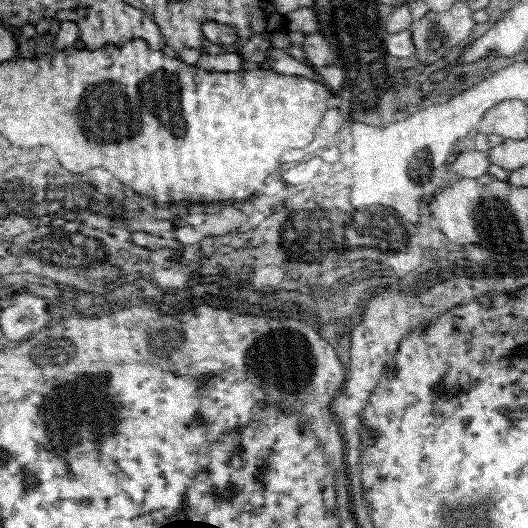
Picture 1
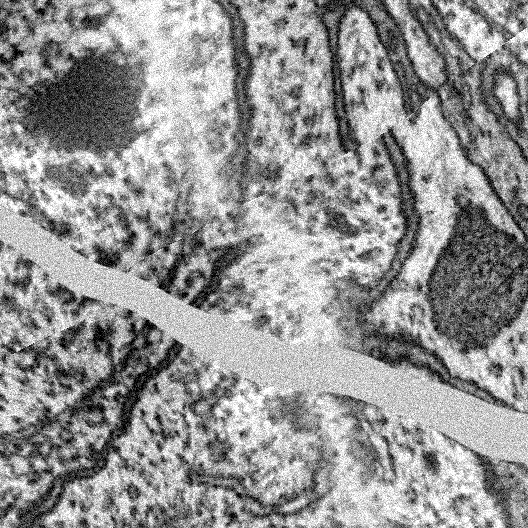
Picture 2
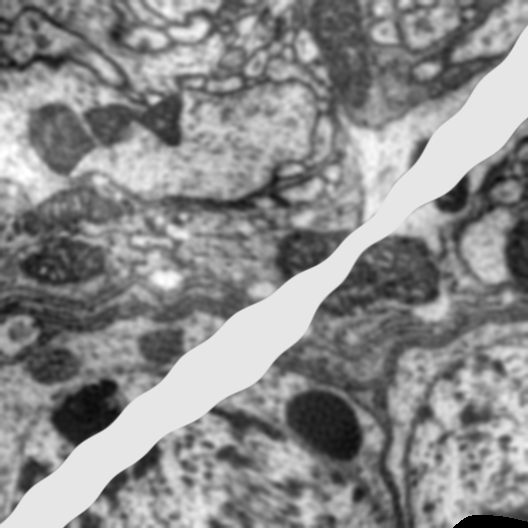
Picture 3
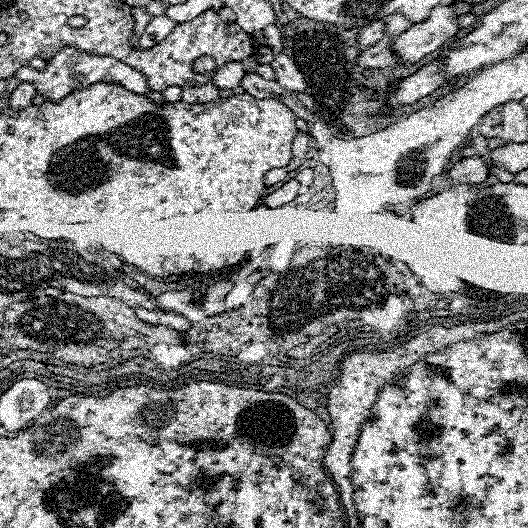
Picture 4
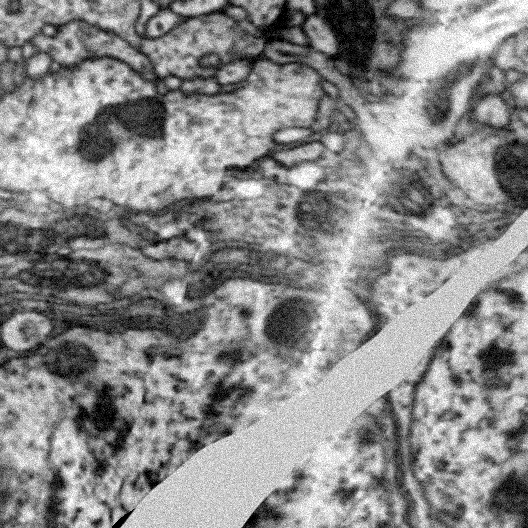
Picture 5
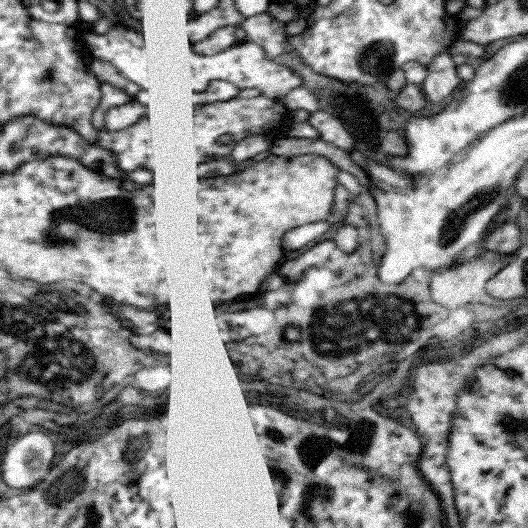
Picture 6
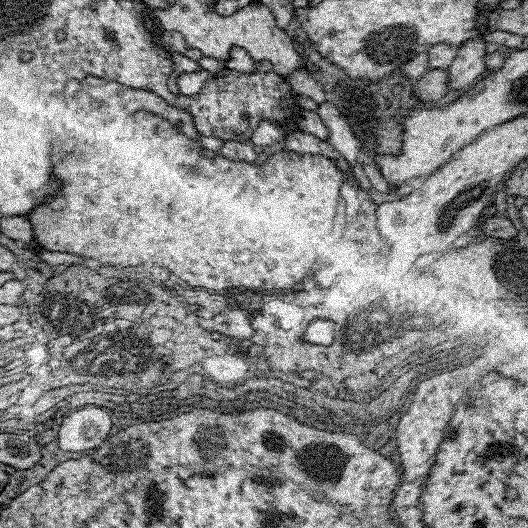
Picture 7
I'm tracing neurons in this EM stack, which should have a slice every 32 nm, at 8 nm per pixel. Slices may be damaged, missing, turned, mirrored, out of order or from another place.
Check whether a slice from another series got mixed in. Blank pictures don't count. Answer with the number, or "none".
2

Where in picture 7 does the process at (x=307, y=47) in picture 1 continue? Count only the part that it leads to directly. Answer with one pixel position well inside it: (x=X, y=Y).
(x=342, y=137)

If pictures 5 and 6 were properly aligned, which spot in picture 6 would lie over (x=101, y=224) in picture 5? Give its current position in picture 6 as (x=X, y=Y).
(x=85, y=305)

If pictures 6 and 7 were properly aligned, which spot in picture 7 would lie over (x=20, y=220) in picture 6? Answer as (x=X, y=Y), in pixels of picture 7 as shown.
(x=127, y=180)

